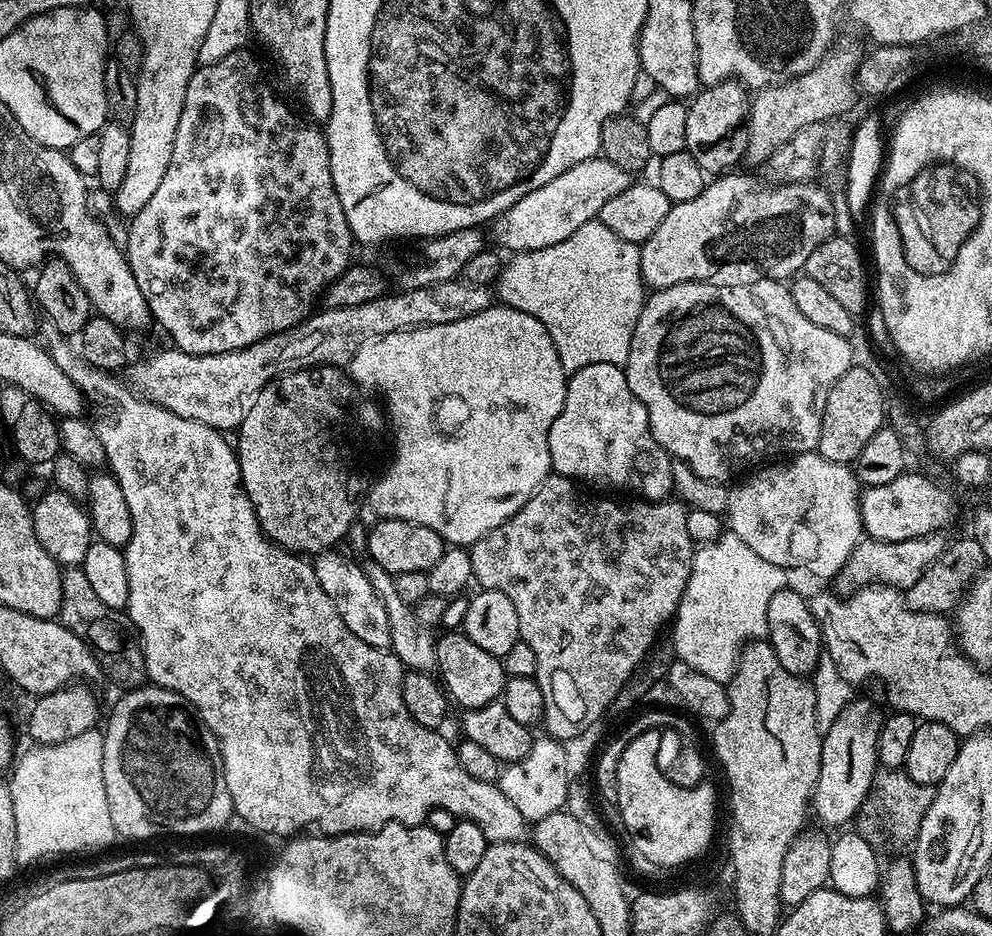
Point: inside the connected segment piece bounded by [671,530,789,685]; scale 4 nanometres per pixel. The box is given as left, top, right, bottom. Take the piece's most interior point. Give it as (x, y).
(725, 605)

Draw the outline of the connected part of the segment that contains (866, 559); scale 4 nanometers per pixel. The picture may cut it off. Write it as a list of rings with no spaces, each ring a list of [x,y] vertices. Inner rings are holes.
[[[943,531],[931,532],[925,536],[906,538],[902,542],[882,542],[871,538],[861,539],[854,546],[850,558],[841,566],[834,578],[835,591],[840,594],[856,592],[867,584],[891,584],[892,587],[906,590],[926,574],[926,570],[940,557],[946,547]]]

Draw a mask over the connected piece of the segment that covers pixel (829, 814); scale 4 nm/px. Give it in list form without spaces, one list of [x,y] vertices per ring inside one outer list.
[[[853,699],[845,706],[828,732],[822,736],[822,758],[816,791],[810,801],[811,811],[824,824],[844,824],[860,807],[865,807],[877,779],[876,747],[880,737],[882,712],[868,700]]]

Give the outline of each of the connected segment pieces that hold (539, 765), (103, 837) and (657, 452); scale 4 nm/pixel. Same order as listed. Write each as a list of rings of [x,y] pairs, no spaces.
[[[548,736],[542,737],[541,740],[540,737],[533,739],[526,758],[507,765],[500,773],[498,786],[502,790],[502,794],[506,794],[506,798],[510,798],[510,802],[514,802],[515,808],[518,809],[518,814],[525,816],[529,822],[546,818],[546,814],[554,814],[567,805],[568,772],[564,747],[563,743],[559,742],[558,744]]]
[[[89,730],[57,744],[36,744],[21,756],[19,753],[11,769],[12,784],[7,785],[14,806],[17,865],[83,848],[104,848],[117,839],[102,782],[103,745],[103,735]]]
[[[594,362],[594,366],[582,366],[582,370],[568,376],[568,389],[564,399],[564,409],[548,435],[552,472],[558,476],[570,476],[577,482],[589,480],[592,484],[605,484],[608,488],[625,488],[636,492],[637,497],[653,502],[664,502],[673,495],[673,457],[654,438],[650,430],[650,418],[646,406],[634,398],[630,382],[626,382],[623,367],[610,362]]]

